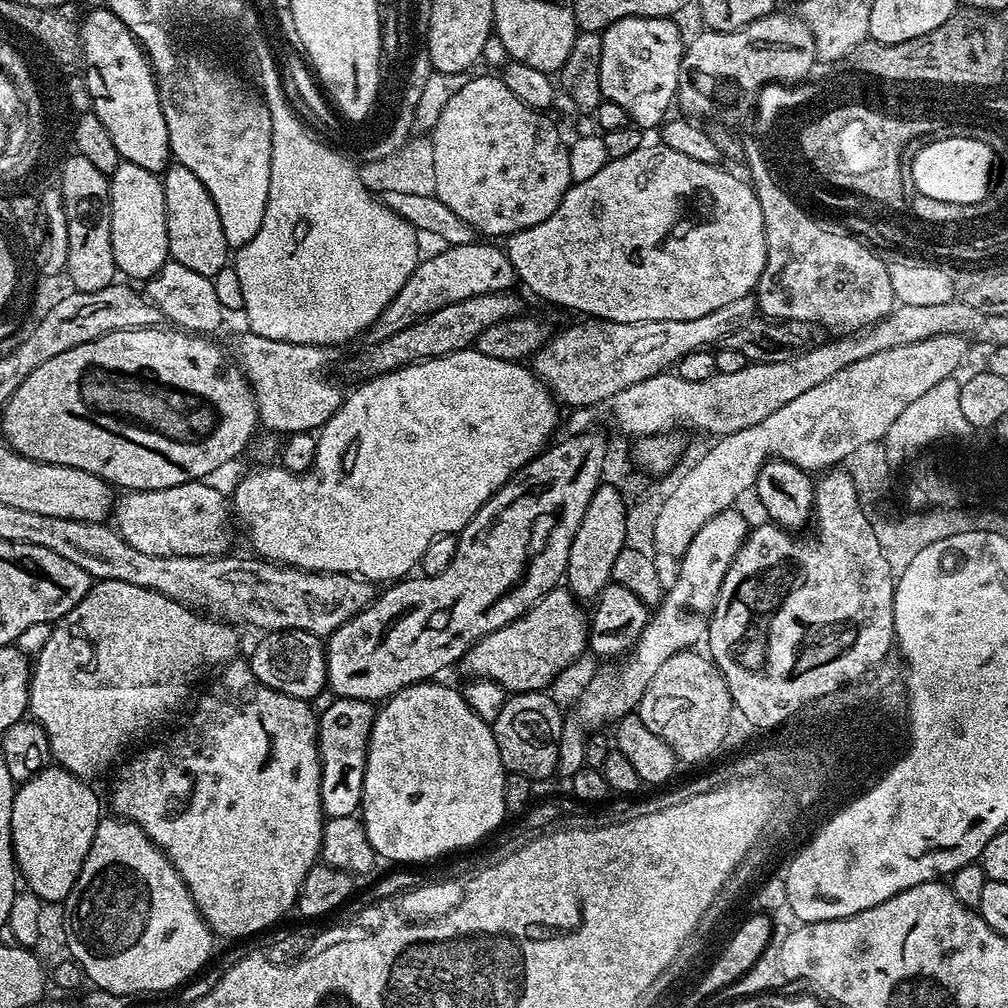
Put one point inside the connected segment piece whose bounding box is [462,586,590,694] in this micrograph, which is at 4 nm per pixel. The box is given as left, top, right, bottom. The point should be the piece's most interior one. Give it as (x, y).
(525, 655)

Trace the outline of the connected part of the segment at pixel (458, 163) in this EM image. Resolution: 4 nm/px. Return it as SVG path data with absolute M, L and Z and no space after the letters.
M488 74L492 76L475 76L473 75L466 82L466 86L462 86L462 90L458 90L458 94L454 94L454 98L450 98L450 102L446 102L446 110L442 110L442 118L438 118L438 122L435 126L432 127L430 133L430 139L433 144L434 150L434 169L435 169L435 187L436 193L435 196L438 197L440 201L442 201L446 206L450 206L450 210L454 210L454 214L458 214L458 218L462 218L462 222L466 222L472 227L475 232L477 232L481 237L484 238L496 238L492 236L501 236L501 238L507 238L513 236L516 232L521 232L522 230L526 230L530 226L538 226L538 222L546 222L546 218L550 218L550 214L554 214L554 210L558 210L558 206L562 202L562 198L568 192L568 189L572 187L574 181L572 175L570 174L570 158L568 157L568 148L566 144L563 144L560 141L560 132L556 129L556 124L554 121L548 117L548 114L545 114L543 111L537 110L535 108L531 108L530 106L526 106L526 102L522 102L518 98L514 98L514 94L510 91L510 86L506 86L504 84L503 79L499 75L496 74Z

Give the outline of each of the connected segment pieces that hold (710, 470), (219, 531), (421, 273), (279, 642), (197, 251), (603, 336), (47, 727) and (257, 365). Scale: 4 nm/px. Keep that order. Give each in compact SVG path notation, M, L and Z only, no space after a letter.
M938 336L894 349L882 350L881 353L863 358L862 361L854 362L844 370L839 370L821 385L814 386L813 389L794 398L792 402L787 402L756 425L746 426L736 433L721 435L715 441L717 444L680 481L677 479L673 483L670 498L663 503L658 522L655 523L656 556L660 558L665 556L672 562L679 561L680 557L686 554L690 542L694 542L694 534L698 534L698 530L702 530L702 526L706 526L706 522L710 522L714 514L722 514L722 510L733 507L737 503L736 499L747 488L749 491L755 485L758 474L767 460L773 458L785 460L803 468L809 474L820 474L825 470L843 465L847 456L857 450L858 446L875 440L883 441L887 430L906 406L910 406L932 386L937 386L938 382L942 382L956 372L954 370L963 362L964 351L968 347L970 347L969 341L961 336Z
M188 480L182 486L170 486L153 492L133 492L115 501L114 527L127 544L142 554L155 556L223 556L229 551L228 543L232 540L232 528L228 525L230 500L223 496L214 485L204 480Z
M473 242L462 246L444 246L433 256L425 255L416 269L406 278L406 286L398 290L398 294L382 310L382 314L366 336L369 341L375 342L390 338L390 334L398 334L398 330L406 330L423 316L428 316L447 304L462 302L466 298L474 298L478 294L494 294L506 292L517 283L518 277L514 266L510 262L507 251L503 247L495 248L492 242Z
M278 630L277 632L265 632L259 637L261 640L252 648L252 660L250 667L254 678L259 684L265 684L273 688L275 692L290 694L299 700L315 701L315 696L320 691L325 691L328 683L326 674L326 654L324 653L326 644L323 639L306 630Z
M173 163L162 173L164 182L164 201L166 202L166 234L168 235L168 254L175 263L194 270L209 278L229 267L230 249L226 234L222 234L222 218L218 218L218 206L210 198L210 190L198 182L198 174L186 170L186 166Z
M749 294L718 310L704 310L698 317L681 321L614 322L584 318L581 324L572 324L565 332L549 338L531 357L530 367L561 405L569 404L567 407L572 410L595 409L596 404L611 401L626 386L676 366L684 355L727 341L757 312L756 297Z
M96 580L93 583L92 587L89 588L88 593L82 598L82 602L78 602L78 606L74 606L74 610L70 610L66 615L64 615L61 620L55 621L52 624L52 633L50 634L50 638L46 642L46 646L42 646L42 650L38 653L35 653L34 663L30 668L30 679L28 682L28 712L30 713L31 719L35 720L37 724L39 724L40 729L46 734L46 738L48 739L48 750L51 756L51 759L55 761L59 767L64 768L70 774L74 774L75 776L81 778L93 778L92 776L100 776L104 771L107 770L108 767L111 766L112 763L115 762L116 759L120 756L120 751L123 750L124 747L127 746L131 740L136 740L139 736L144 736L148 731L151 730L155 724L160 724L164 719L167 718L168 715L171 714L172 711L175 710L176 707L179 706L180 703L183 702L184 699L188 696L188 691L192 688L192 683L195 682L196 679L200 676L200 671L203 668L216 668L219 669L221 666L237 659L238 653L236 652L240 648L240 636L235 632L233 625L231 623L225 622L220 618L212 618L216 620L203 620L202 617L199 616L201 613L199 611L193 610L187 604L179 604L177 600L172 600L168 596L163 596L160 592L155 592L154 590L150 590L149 588L143 588L142 586L134 586L130 582L118 582L117 580Z
M250 330L232 344L235 363L248 379L256 395L258 420L274 432L315 433L340 409L345 393L332 381L332 367L336 364L335 347L327 344L299 344L262 338Z

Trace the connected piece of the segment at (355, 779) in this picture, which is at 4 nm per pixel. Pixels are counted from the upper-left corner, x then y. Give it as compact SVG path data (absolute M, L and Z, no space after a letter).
M336 698L331 702L333 704L325 712L319 713L316 729L316 744L320 748L320 801L325 817L342 818L357 815L364 793L368 739L374 708L366 700Z

